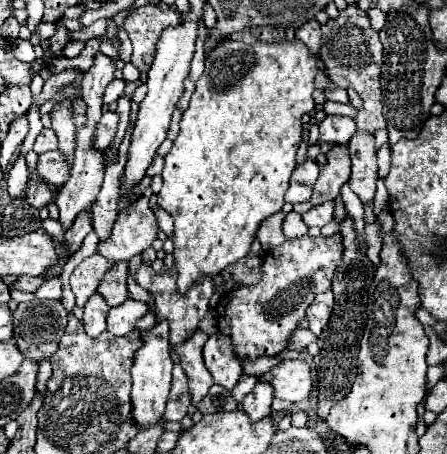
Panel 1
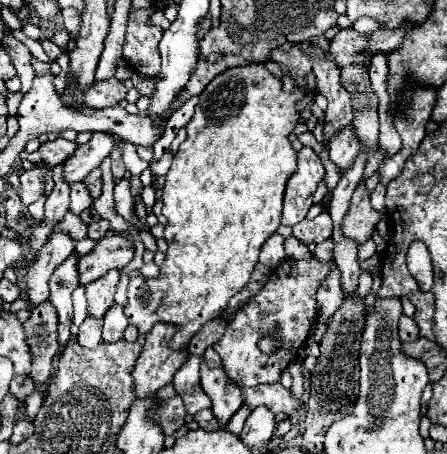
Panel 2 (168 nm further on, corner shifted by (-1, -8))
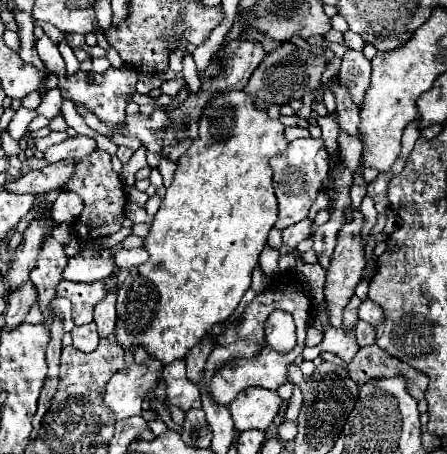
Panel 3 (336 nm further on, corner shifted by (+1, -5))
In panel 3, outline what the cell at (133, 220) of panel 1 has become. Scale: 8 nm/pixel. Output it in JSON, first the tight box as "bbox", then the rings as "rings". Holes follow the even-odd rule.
{"bbox":[62,249,116,283],"rings":[[[84,249],[68,259],[68,265],[62,275],[68,281],[94,283],[110,277],[114,271],[116,265],[110,249]]]}

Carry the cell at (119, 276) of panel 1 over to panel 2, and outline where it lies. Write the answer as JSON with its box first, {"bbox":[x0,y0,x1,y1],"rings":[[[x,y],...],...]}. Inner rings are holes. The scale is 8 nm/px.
{"bbox":[86,270,120,318],"rings":[[[110,270],[100,280],[94,280],[90,284],[86,284],[88,316],[94,316],[94,318],[102,318],[104,316],[106,308],[110,308],[110,304],[114,302],[114,288],[116,288],[118,276],[120,276],[118,270]]]}

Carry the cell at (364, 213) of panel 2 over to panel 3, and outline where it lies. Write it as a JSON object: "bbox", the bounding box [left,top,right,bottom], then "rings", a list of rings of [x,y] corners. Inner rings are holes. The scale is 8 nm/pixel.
{"bbox":[324,209,366,327],"rings":[[[352,209],[352,219],[348,223],[344,223],[344,227],[338,233],[338,245],[334,249],[332,261],[330,261],[330,269],[326,273],[326,287],[324,287],[324,295],[326,295],[326,303],[328,303],[328,315],[330,315],[330,323],[334,327],[342,325],[342,309],[348,303],[348,299],[354,293],[354,287],[358,285],[362,271],[366,267],[366,259],[364,259],[364,243],[362,243],[362,225],[364,225],[364,215],[360,213],[360,209]]]}

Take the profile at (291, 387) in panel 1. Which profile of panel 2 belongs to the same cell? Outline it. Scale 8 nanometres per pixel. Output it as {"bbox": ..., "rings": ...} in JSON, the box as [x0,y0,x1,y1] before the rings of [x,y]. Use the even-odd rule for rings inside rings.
{"bbox":[244,382,300,416],"rings":[[[280,382],[278,384],[258,384],[254,388],[244,388],[244,406],[250,410],[258,406],[266,406],[274,414],[284,412],[288,416],[294,416],[300,408],[300,402],[290,396],[290,390],[286,390]]]}

